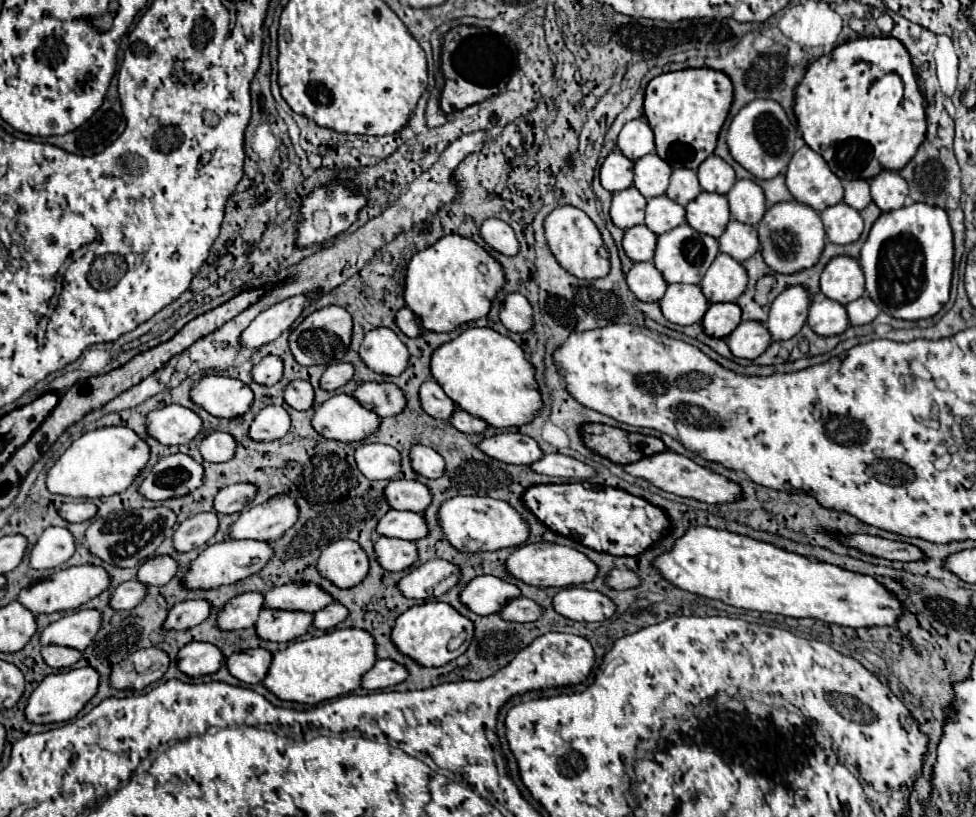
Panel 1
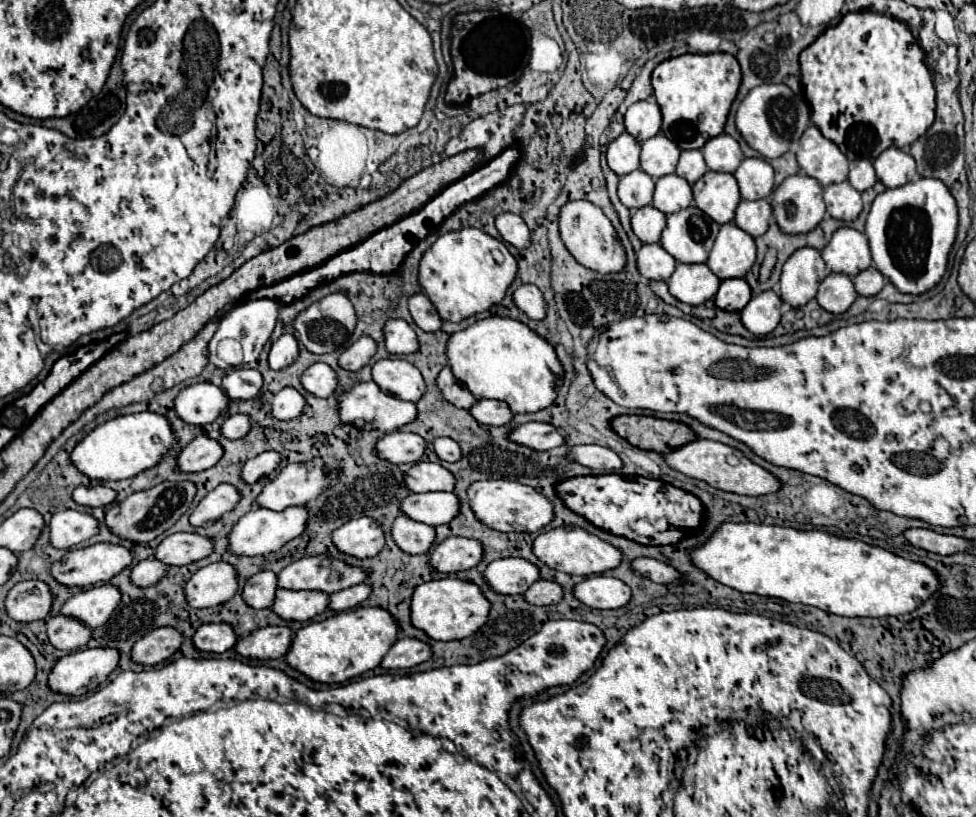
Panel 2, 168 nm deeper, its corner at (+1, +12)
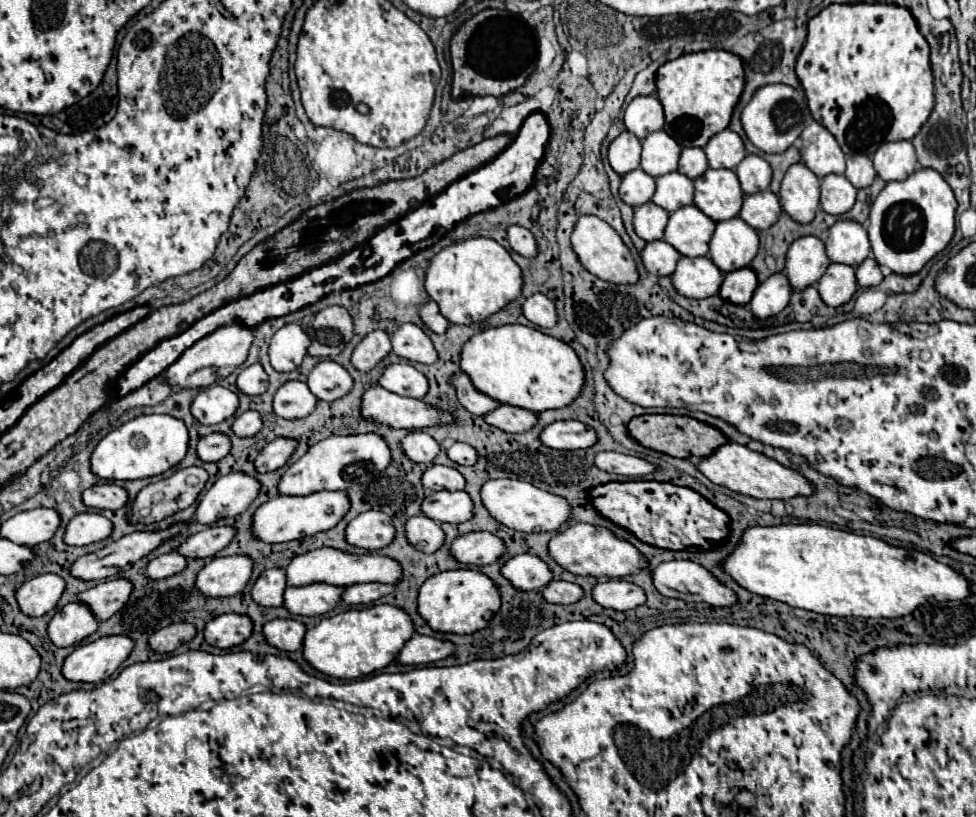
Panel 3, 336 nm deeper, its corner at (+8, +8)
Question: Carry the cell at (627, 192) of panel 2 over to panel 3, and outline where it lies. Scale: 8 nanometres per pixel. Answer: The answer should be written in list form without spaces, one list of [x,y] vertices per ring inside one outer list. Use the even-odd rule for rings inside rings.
[[[634,169],[622,177],[620,199],[632,207],[638,207],[640,203],[648,203],[652,199],[654,189],[654,179],[646,175],[642,169]]]

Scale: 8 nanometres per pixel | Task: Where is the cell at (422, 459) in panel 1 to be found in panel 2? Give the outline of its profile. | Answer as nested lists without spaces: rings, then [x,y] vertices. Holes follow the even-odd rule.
[[[439,437],[439,439],[433,441],[433,449],[435,449],[435,453],[437,453],[437,457],[439,457],[441,461],[453,463],[453,461],[459,461],[459,459],[461,459],[461,447],[459,447],[459,443],[455,443],[453,439]]]

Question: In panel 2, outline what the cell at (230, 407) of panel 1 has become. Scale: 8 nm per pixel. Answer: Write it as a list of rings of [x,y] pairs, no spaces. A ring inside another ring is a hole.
[[[233,369],[223,377],[223,391],[231,399],[253,399],[263,385],[263,377],[257,369]]]

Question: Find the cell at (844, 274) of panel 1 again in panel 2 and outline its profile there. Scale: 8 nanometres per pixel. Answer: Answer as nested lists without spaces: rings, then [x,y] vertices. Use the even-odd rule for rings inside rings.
[[[841,227],[835,231],[821,253],[829,271],[847,273],[849,277],[867,269],[873,261],[865,235],[853,227]]]

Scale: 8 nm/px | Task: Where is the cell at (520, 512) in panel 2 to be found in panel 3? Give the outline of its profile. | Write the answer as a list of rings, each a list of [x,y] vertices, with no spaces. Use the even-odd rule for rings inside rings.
[[[492,479],[482,485],[480,497],[490,517],[494,517],[498,523],[514,531],[526,531],[526,533],[556,531],[570,515],[570,505],[566,499],[552,495],[548,491],[542,491],[532,483],[526,483],[520,479]]]

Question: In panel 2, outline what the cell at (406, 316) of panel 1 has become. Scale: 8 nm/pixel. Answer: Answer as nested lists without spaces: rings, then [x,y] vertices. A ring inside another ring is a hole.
[[[417,293],[409,299],[409,311],[411,311],[411,317],[413,321],[423,329],[423,331],[437,331],[443,321],[439,317],[439,313],[435,311],[433,303],[427,299],[427,295],[423,293]]]

